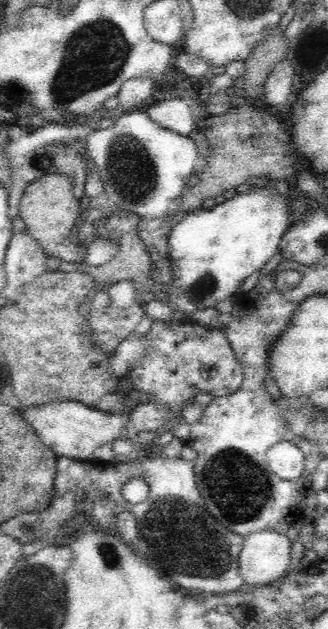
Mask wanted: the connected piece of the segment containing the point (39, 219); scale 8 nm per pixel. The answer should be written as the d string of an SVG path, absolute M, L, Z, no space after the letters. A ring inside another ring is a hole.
M55 173L39 177L26 188L18 214L47 256L75 263L86 259L87 242L78 241L75 233L75 221L80 219L82 212L79 199L72 192L69 178Z

